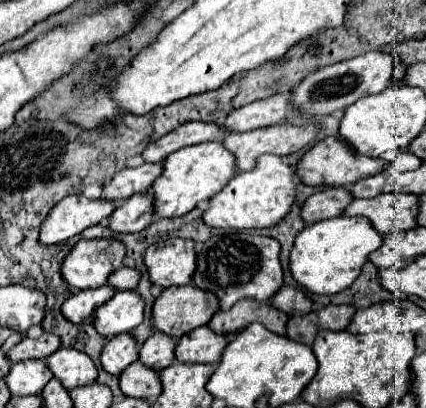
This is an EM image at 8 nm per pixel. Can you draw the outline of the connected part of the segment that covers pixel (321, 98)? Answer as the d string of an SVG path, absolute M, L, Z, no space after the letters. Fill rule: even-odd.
M379 50L367 52L357 58L339 62L335 66L325 66L325 68L319 68L317 72L311 72L297 88L293 88L293 94L295 94L293 102L301 112L331 114L341 108L351 106L353 102L357 102L363 96L383 92L393 82L397 82L397 84L403 82L405 70L407 70L407 66L399 58L393 58L391 54L385 54Z

